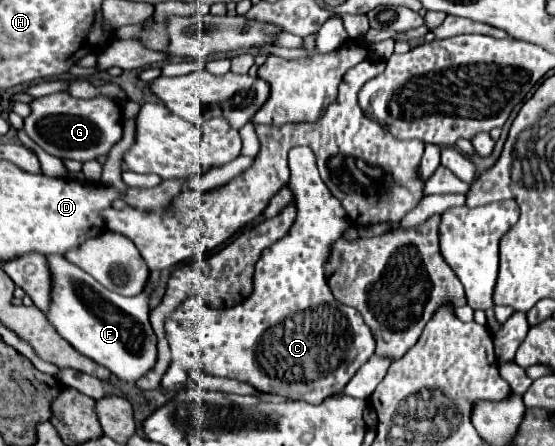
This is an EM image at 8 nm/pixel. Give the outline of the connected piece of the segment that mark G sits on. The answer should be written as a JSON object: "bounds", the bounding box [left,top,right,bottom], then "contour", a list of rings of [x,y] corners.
{"bounds":[25,92,121,162],"contour":[[[55,92],[31,102],[31,114],[25,118],[25,132],[47,154],[87,162],[107,154],[111,146],[121,140],[121,118],[121,106],[109,96],[77,100],[69,92]]]}

